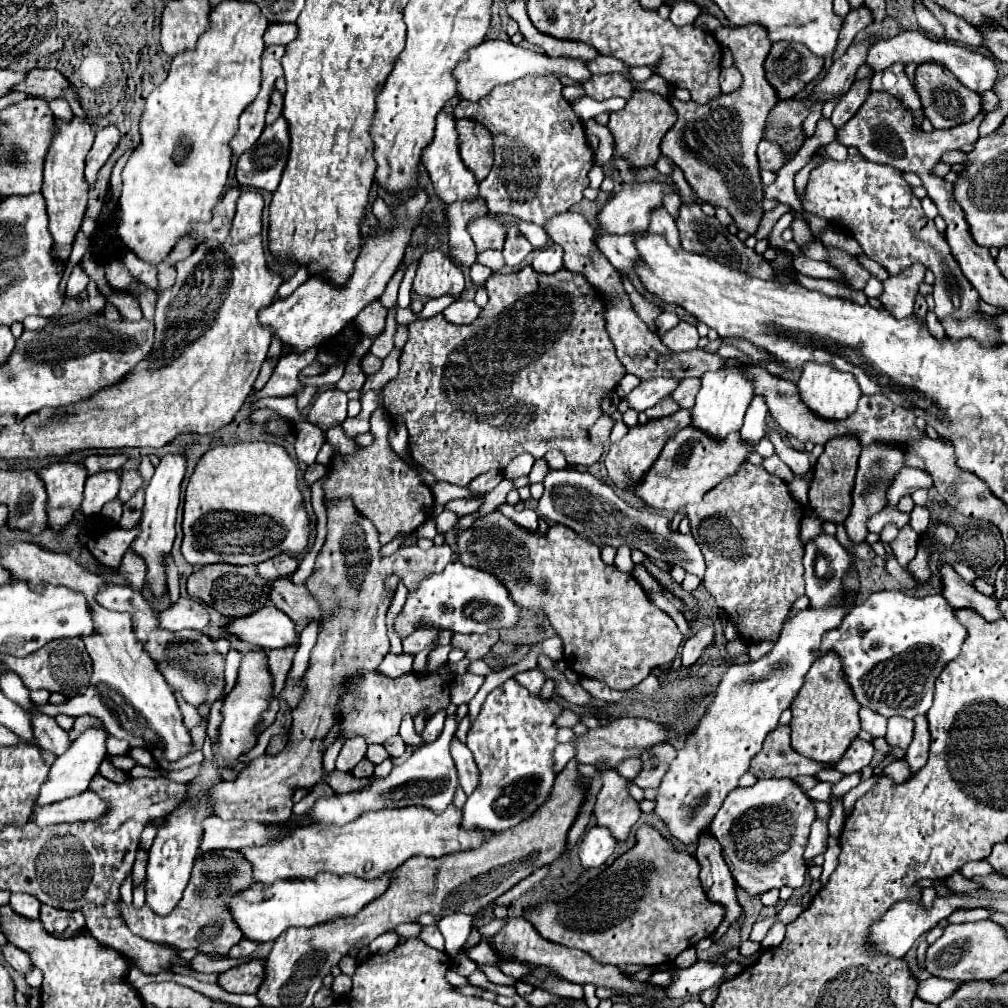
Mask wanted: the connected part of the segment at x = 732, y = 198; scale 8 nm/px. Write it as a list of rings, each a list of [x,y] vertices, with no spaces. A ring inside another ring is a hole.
[[[719,27],[713,33],[733,53],[735,67],[743,75],[743,83],[733,93],[721,93],[709,103],[683,103],[669,95],[669,103],[677,111],[677,123],[667,131],[661,153],[667,155],[685,175],[693,193],[713,207],[723,207],[733,217],[739,231],[755,235],[763,219],[763,185],[757,165],[757,145],[765,133],[765,123],[779,97],[765,79],[765,59],[771,43],[763,27]]]

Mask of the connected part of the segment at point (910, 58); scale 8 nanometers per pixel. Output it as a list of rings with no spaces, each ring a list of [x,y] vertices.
[[[903,31],[893,39],[883,39],[879,43],[875,43],[875,47],[871,47],[869,55],[867,55],[867,63],[875,69],[875,71],[883,71],[887,67],[891,67],[893,63],[915,63],[915,65],[923,65],[923,63],[939,63],[943,67],[947,67],[957,79],[959,83],[963,83],[967,89],[975,91],[975,93],[983,93],[987,89],[993,89],[995,81],[997,81],[997,67],[993,65],[993,61],[977,51],[965,49],[961,45],[955,45],[951,41],[941,41],[941,39],[929,39],[925,33],[921,31]]]

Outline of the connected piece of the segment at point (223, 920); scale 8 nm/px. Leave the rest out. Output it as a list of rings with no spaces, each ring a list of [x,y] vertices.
[[[207,851],[199,853],[191,871],[191,879],[187,889],[183,891],[181,901],[175,905],[175,909],[169,915],[157,915],[149,905],[135,907],[127,905],[121,899],[117,901],[117,909],[121,911],[121,917],[125,919],[127,927],[155,943],[167,943],[177,949],[199,949],[199,951],[217,951],[227,953],[233,945],[241,941],[241,929],[235,923],[231,911],[227,909],[227,899],[235,891],[249,889],[257,885],[253,879],[253,867],[251,863],[241,855],[241,851]]]

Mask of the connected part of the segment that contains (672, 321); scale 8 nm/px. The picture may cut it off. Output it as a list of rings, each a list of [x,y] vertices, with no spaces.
[[[667,311],[665,315],[661,315],[659,319],[657,319],[657,329],[659,329],[659,337],[667,331],[667,329],[671,329],[671,327],[675,327],[679,323],[679,317],[673,313],[673,311]]]

